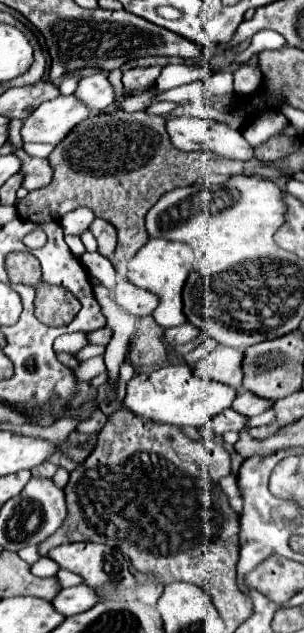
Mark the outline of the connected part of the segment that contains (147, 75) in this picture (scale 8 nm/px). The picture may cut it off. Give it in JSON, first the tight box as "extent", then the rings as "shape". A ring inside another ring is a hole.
{"extent":[123,66,161,92],"shape":[[[149,66],[149,68],[133,68],[123,72],[123,84],[125,92],[141,92],[141,88],[149,88],[155,84],[155,78],[159,76],[161,66]]]}

